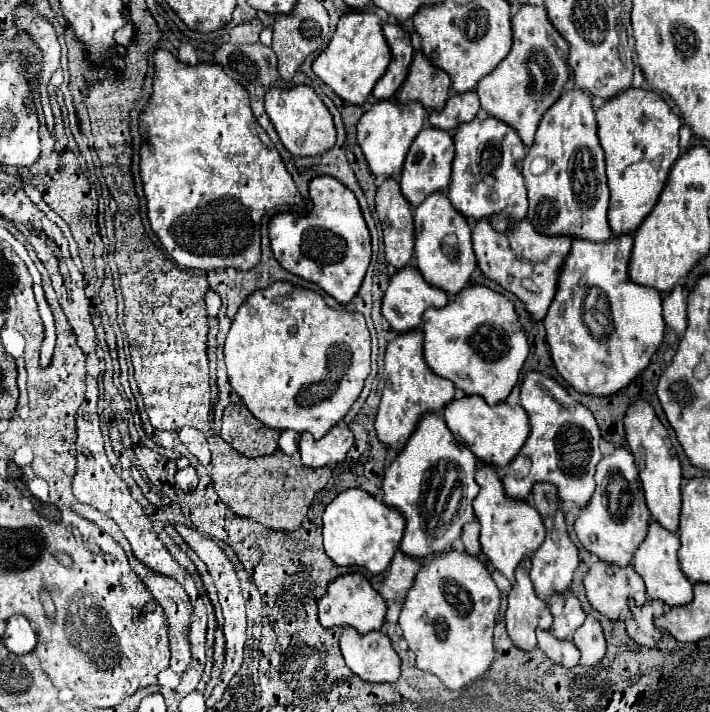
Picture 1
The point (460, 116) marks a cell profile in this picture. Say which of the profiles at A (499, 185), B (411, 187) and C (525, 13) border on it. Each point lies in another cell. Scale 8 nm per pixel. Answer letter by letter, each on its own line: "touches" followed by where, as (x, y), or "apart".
A: touches (466, 121)
B: touches (441, 129)
C: touches (478, 99)

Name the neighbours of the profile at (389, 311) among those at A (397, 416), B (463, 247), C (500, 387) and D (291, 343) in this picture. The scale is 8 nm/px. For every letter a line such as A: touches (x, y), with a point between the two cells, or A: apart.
A: touches (409, 329)
B: touches (428, 281)
C: touches (428, 308)
D: apart

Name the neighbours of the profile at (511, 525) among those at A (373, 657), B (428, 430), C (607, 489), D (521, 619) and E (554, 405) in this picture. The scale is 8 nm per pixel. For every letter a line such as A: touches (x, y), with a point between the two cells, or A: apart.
A: apart
B: touches (476, 494)
C: apart
D: touches (516, 567)
E: touches (511, 495)

